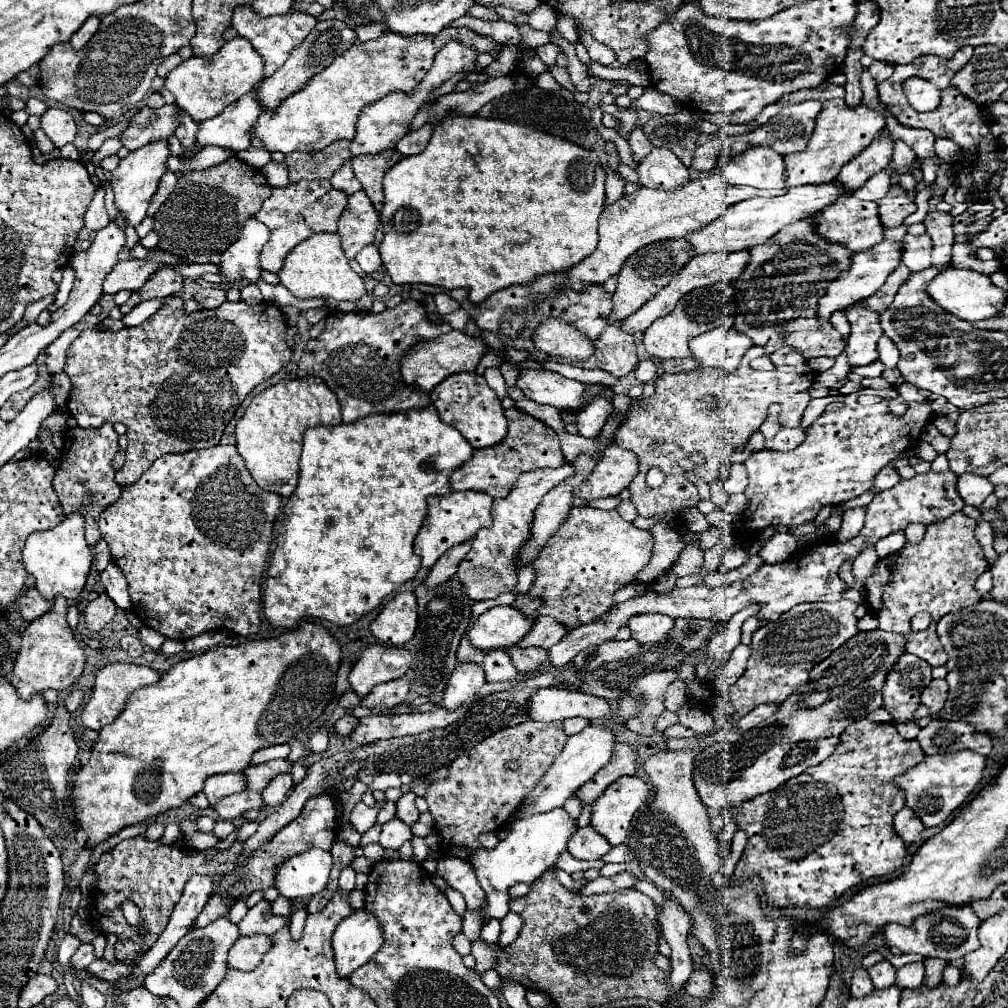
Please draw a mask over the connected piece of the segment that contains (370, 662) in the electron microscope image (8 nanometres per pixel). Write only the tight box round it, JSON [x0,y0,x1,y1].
[348,645,412,697]

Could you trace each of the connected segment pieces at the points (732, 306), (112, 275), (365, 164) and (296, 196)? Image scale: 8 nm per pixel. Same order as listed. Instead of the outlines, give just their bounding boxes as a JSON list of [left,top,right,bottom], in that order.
[[644,283,736,359],[104,251,178,295],[350,149,402,211],[254,179,348,273]]

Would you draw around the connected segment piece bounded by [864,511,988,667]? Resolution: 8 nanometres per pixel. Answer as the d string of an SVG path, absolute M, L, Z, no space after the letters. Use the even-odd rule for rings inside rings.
M962 511L928 525L920 543L906 543L900 551L880 559L872 569L870 579L864 583L866 603L878 619L880 629L906 635L908 653L918 655L932 667L948 661L948 655L936 637L936 623L946 613L972 607L982 599L974 589L974 583L988 569L988 563L978 539L974 537L976 525L978 521ZM920 611L930 613L932 623L928 629L914 633L910 629L910 619Z

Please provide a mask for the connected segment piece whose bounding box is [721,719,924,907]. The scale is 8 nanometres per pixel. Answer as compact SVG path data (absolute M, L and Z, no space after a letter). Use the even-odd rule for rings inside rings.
M860 719L856 723L852 723L842 735L846 735L846 743L842 741L840 745L844 745L844 749L836 749L828 759L824 759L820 765L814 765L810 769L806 769L802 775L796 775L792 777L788 783L782 783L776 791L768 791L764 795L758 795L756 799L750 799L750 801L744 801L740 803L738 807L738 813L732 813L729 810L723 810L721 813L724 815L724 821L730 821L735 818L735 823L746 831L748 835L748 843L746 843L746 849L738 861L738 867L734 871L734 875L730 877L730 883L738 883L742 879L746 879L748 875L760 875L762 881L764 881L764 891L766 891L766 899L770 905L774 907L788 907L788 905L796 905L796 907L824 907L824 905L830 905L832 901L836 901L846 889L858 885L860 881L866 881L870 877L882 877L882 875L888 875L892 871L896 871L902 863L904 863L904 857L906 857L906 843L900 839L900 835L896 835L894 831L894 815L906 805L904 803L904 791L900 791L900 787L896 787L894 783L894 777L906 773L908 769L916 767L922 759L924 759L924 753L918 745L916 739L904 739L900 737L900 733L896 731L896 725L894 723L874 723L874 721L868 721L868 719Z

